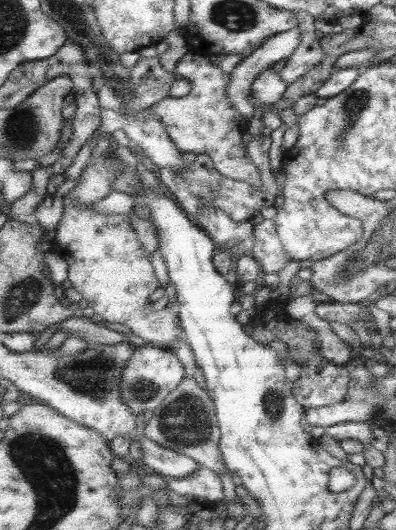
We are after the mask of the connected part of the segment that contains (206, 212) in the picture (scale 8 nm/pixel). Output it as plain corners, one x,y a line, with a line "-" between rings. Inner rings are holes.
205,205
192,221
210,236
215,246
221,247
229,239
237,239
239,242
249,238
254,228
251,221
233,222
223,211
211,205

